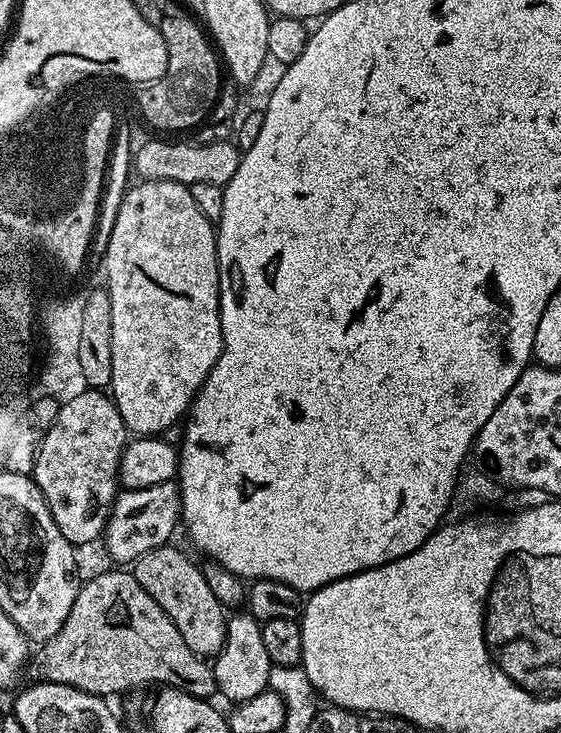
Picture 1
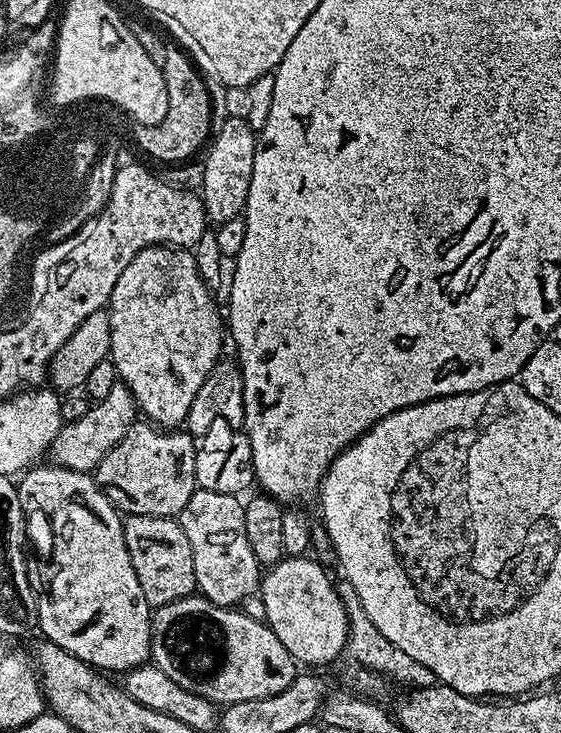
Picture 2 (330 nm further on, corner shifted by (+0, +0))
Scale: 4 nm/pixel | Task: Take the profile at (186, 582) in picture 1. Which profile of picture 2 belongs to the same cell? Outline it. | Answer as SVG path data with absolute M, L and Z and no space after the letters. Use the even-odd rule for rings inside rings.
M125 515L123 521L126 550L130 550L130 562L134 562L134 574L138 574L146 602L157 609L193 595L197 591L194 550L190 550L190 542L186 542L186 534L179 519L170 516Z

